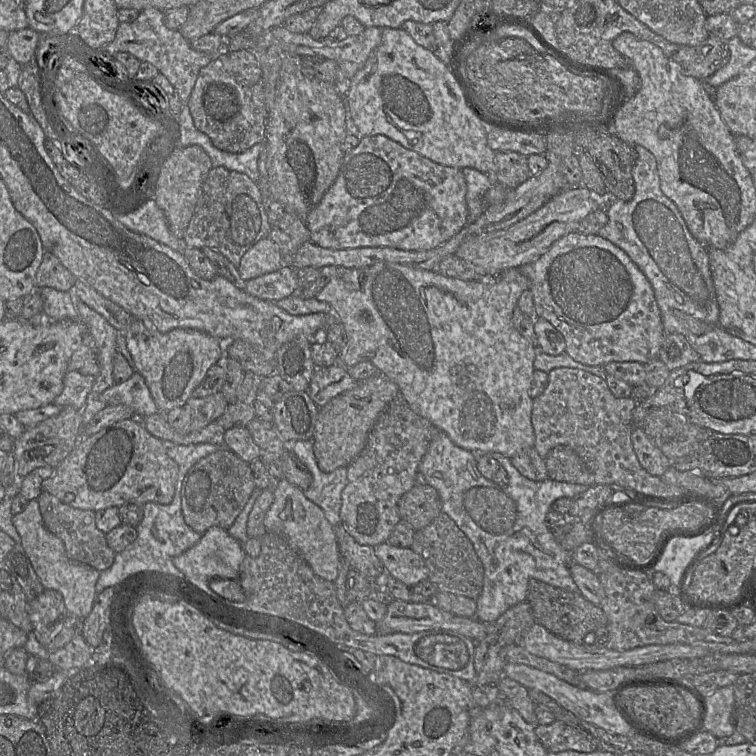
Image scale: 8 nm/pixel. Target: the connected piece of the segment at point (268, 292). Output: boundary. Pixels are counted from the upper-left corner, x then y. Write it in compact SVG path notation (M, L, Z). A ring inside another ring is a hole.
M283 265L280 269L246 281L244 289L257 298L277 302L296 294L299 290L297 270Z

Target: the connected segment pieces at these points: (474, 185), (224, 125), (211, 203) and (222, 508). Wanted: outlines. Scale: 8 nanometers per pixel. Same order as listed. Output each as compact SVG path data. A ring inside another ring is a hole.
M471 167L463 168L462 171L467 186L468 223L475 222L487 208L483 196L493 185L493 176Z
M240 49L212 59L199 71L187 106L195 127L206 134L219 150L241 153L257 143L263 143L268 109L256 54Z
M212 167L202 187L193 215L184 234L184 243L188 248L212 248L224 255L236 268L242 256L260 239L269 236L271 225L262 204L262 194L258 184L246 174L228 170L225 167Z
M228 448L218 450L192 466L183 481L181 508L184 521L201 535L213 526L228 530L255 488L249 463Z

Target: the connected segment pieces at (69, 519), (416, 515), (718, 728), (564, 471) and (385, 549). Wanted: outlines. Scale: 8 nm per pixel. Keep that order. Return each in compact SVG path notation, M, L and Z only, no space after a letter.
M46 491L40 493L37 501L45 527L63 541L70 559L87 564L98 571L103 571L113 564L116 553L108 546L105 533L97 528L95 511L73 508Z
M415 484L399 499L398 512L401 520L409 523L417 531L432 523L442 512L441 498L434 487L428 484Z
M733 685L721 687L704 695L705 713L701 732L706 730L721 740L734 733L734 690Z
M558 445L544 458L549 478L592 486L595 484L593 475L587 469L583 460L570 447Z
M383 542L374 546L374 552L385 572L408 587L429 578L425 562L411 547L402 548Z

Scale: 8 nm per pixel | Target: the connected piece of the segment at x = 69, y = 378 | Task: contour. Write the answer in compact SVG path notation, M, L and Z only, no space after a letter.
M67 371L63 377L62 392L53 403L59 407L72 406L83 410L94 381L95 376L83 375L78 371Z

